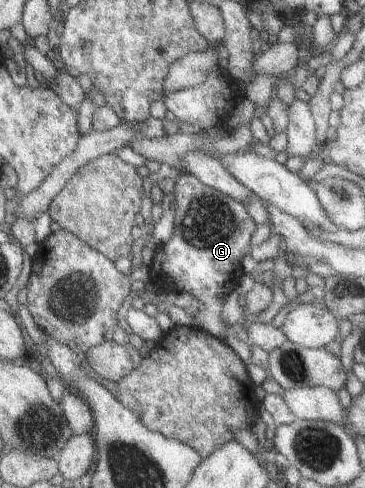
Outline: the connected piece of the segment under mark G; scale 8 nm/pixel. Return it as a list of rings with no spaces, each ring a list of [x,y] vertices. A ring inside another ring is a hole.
[[[187,172],[180,173],[175,182],[175,232],[171,240],[162,246],[159,260],[153,260],[153,268],[147,268],[144,274],[155,286],[170,283],[173,291],[191,294],[200,302],[199,311],[193,316],[194,326],[201,327],[213,336],[224,339],[225,330],[229,326],[222,319],[225,312],[223,302],[246,276],[241,262],[251,252],[251,238],[253,238],[253,232],[257,230],[257,224],[249,216],[246,204],[212,186],[203,184],[195,175]]]

